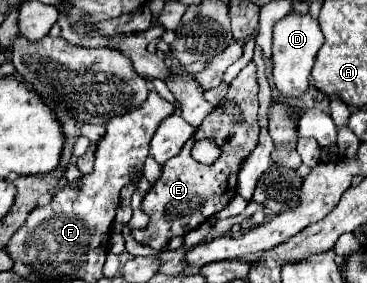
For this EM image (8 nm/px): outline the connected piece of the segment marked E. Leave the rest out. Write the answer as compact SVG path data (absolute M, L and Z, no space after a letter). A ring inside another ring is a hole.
M250 62L230 82L230 88L228 88L226 96L228 96L228 100L232 100L232 102L236 102L240 106L242 122L234 120L222 108L214 108L204 118L204 122L194 132L194 136L184 144L180 154L170 158L162 166L160 178L152 184L152 188L144 196L140 210L150 216L150 226L146 230L132 230L132 236L134 236L136 242L160 250L160 248L164 248L168 244L170 238L184 236L190 230L204 224L208 218L212 218L224 206L228 206L228 202L236 196L238 172L240 172L244 160L258 146L258 136L260 136L260 126L258 126L258 82L256 82L256 66L254 66L254 62ZM206 136L216 136L216 144L220 144L220 150L222 150L218 160L214 164L210 164L210 166L200 164L190 156L190 150L192 150L194 142L202 140Z

